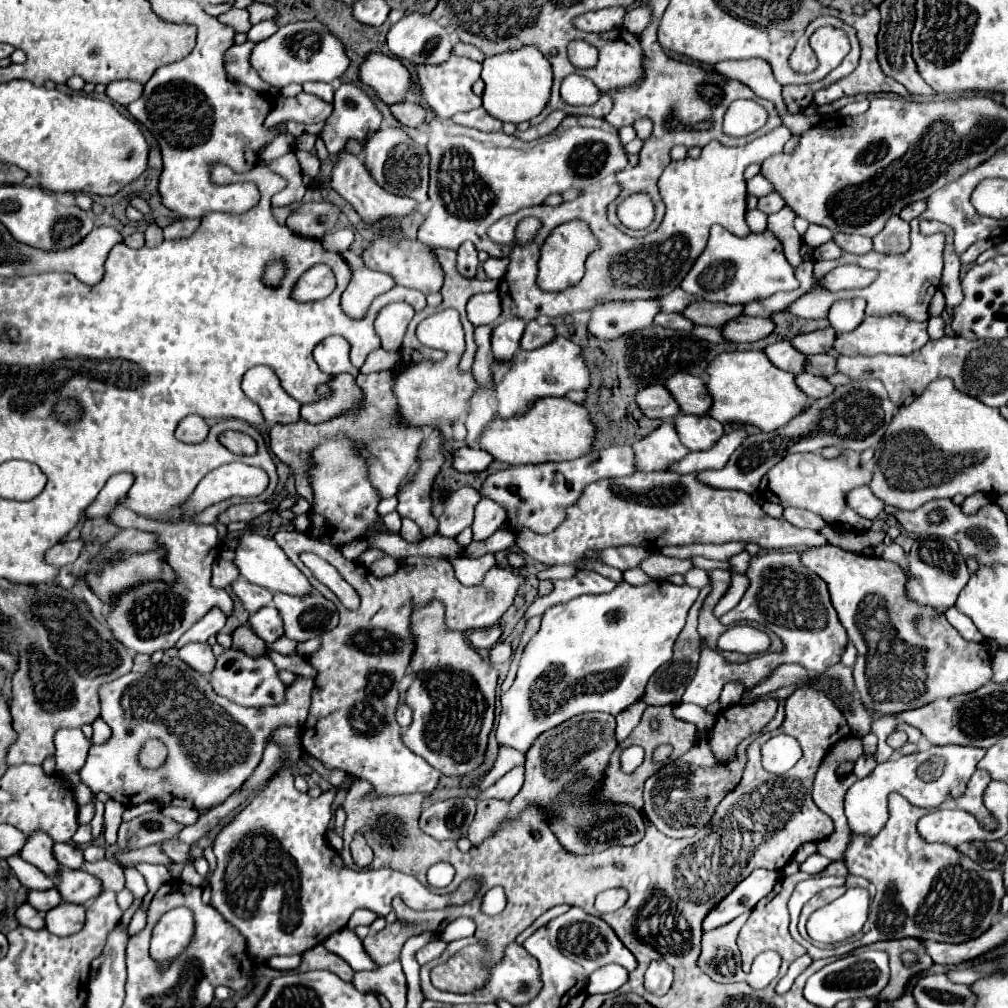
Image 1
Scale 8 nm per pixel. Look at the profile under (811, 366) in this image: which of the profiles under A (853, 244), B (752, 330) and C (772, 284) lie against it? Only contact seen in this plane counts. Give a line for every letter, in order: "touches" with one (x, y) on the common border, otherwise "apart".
A: apart
B: apart
C: apart

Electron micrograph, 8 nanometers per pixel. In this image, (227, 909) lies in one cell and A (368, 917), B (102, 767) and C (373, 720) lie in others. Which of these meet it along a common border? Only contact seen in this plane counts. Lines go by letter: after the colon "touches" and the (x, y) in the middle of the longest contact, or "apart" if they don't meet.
A: touches (362, 907)
B: touches (282, 725)
C: touches (300, 739)

